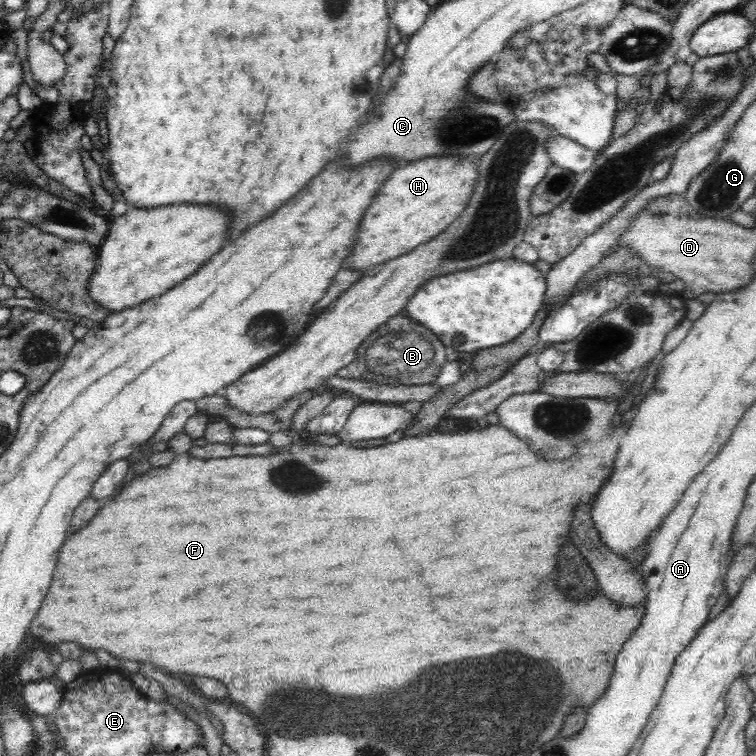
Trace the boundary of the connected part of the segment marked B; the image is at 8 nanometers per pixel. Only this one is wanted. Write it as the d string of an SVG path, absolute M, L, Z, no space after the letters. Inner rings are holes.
M401 313L384 320L384 324L372 331L358 347L354 360L341 368L336 375L346 380L373 381L380 385L432 385L447 361L446 346L438 340L436 334Z

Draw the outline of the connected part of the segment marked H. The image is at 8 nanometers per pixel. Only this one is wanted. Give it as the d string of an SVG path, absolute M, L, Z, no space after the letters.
M426 158L414 160L398 168L384 188L374 198L372 206L362 218L362 228L356 238L356 248L348 256L348 264L360 270L404 256L420 245L432 242L444 232L472 198L478 180L476 158Z

